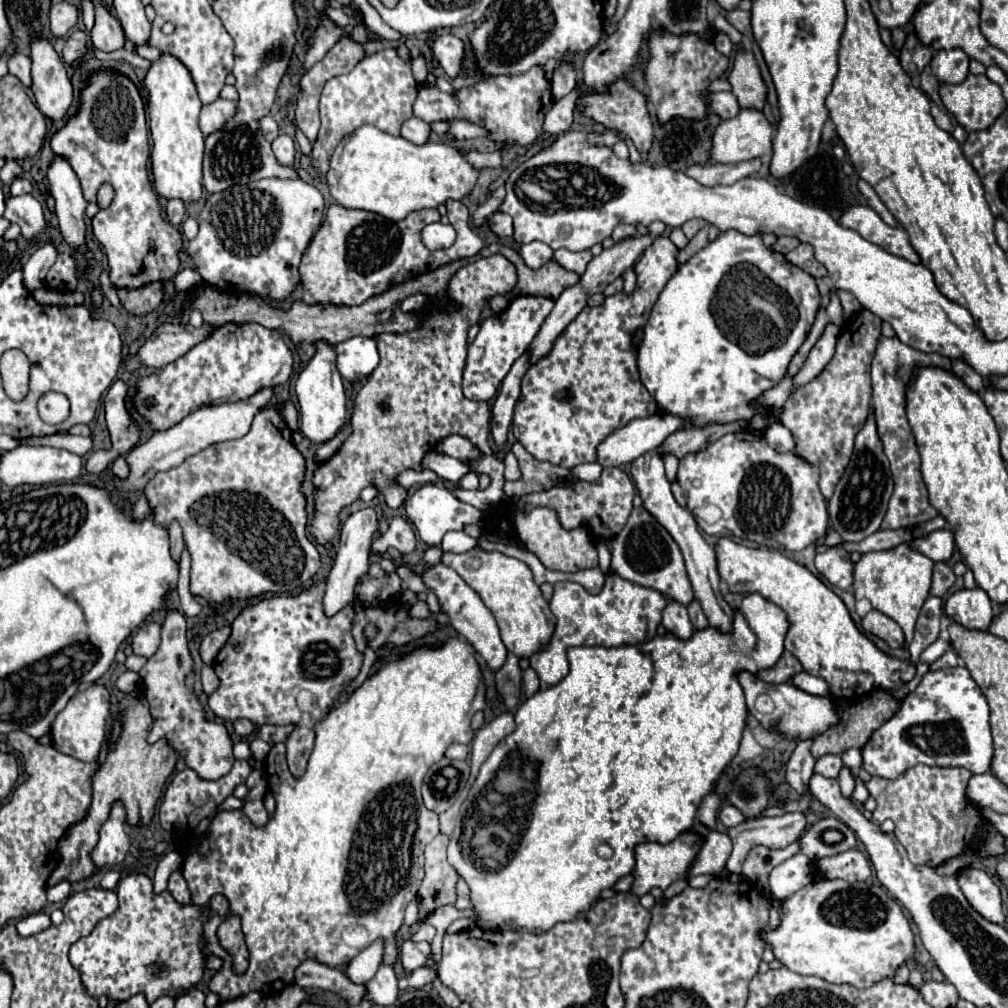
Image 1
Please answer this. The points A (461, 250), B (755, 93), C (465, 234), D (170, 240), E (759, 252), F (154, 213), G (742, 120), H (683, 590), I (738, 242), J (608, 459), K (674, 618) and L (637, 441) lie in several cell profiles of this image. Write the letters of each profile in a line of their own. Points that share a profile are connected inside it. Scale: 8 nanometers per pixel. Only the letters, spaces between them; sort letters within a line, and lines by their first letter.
A C
B
D F
E I
G
H
J L
K

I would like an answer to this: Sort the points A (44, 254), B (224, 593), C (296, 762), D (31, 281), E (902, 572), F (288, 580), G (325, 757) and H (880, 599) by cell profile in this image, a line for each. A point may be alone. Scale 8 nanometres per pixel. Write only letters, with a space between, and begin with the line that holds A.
A D
B F
C
E H
G

